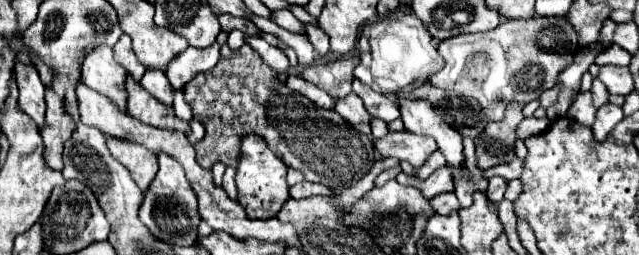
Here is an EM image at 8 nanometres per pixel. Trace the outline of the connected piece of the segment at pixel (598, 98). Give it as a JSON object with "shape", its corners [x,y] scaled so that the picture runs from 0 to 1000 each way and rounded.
{"shape":[[[928,310],[925,365],[928,365],[928,412],[934,427],[944,420],[947,404],[953,404],[953,357],[950,357],[950,341],[944,341],[944,325],[937,325],[937,310]]]}

